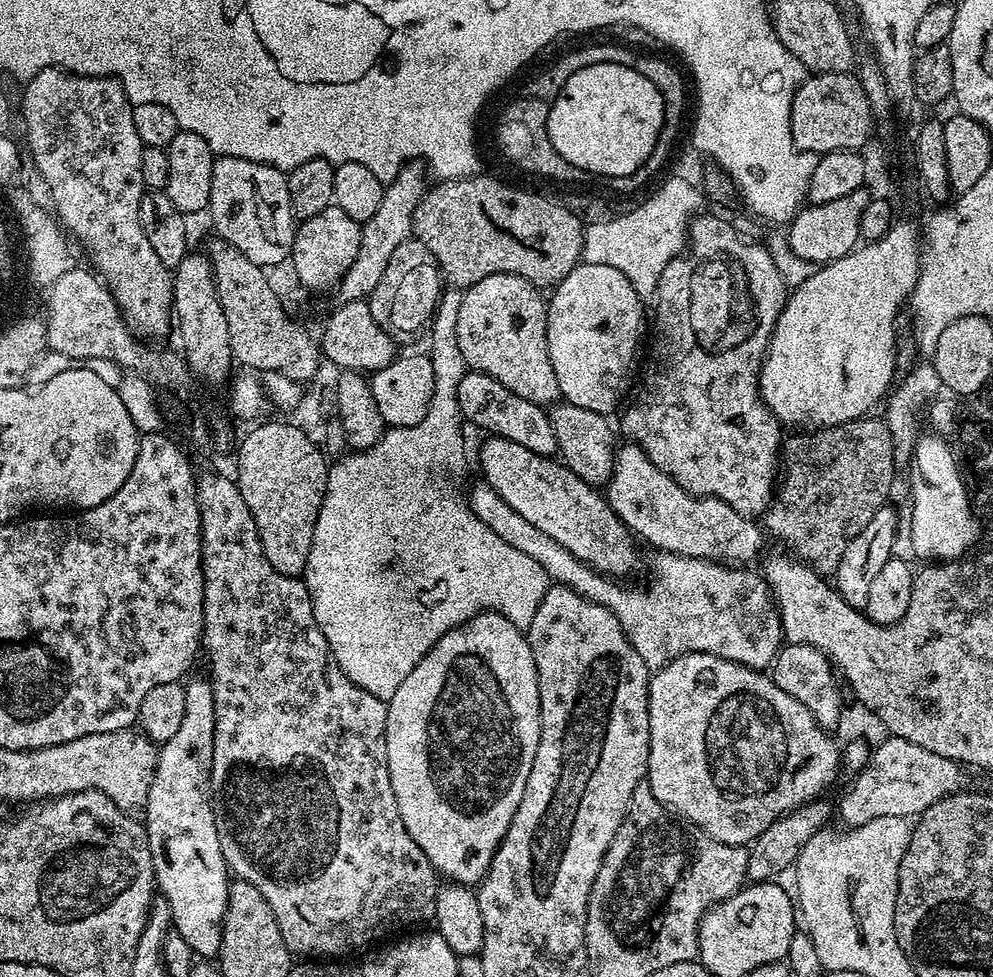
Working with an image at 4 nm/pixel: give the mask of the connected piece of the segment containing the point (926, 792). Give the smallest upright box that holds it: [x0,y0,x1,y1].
[838,735,965,826]

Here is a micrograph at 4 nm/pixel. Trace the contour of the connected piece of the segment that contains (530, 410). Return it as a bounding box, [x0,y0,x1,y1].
[458,371,557,456]

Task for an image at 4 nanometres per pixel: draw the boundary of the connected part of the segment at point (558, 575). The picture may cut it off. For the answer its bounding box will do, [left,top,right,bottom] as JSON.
[467,482,784,670]

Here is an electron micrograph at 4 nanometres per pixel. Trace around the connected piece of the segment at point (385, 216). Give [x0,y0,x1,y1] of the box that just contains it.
[338,162,426,301]

